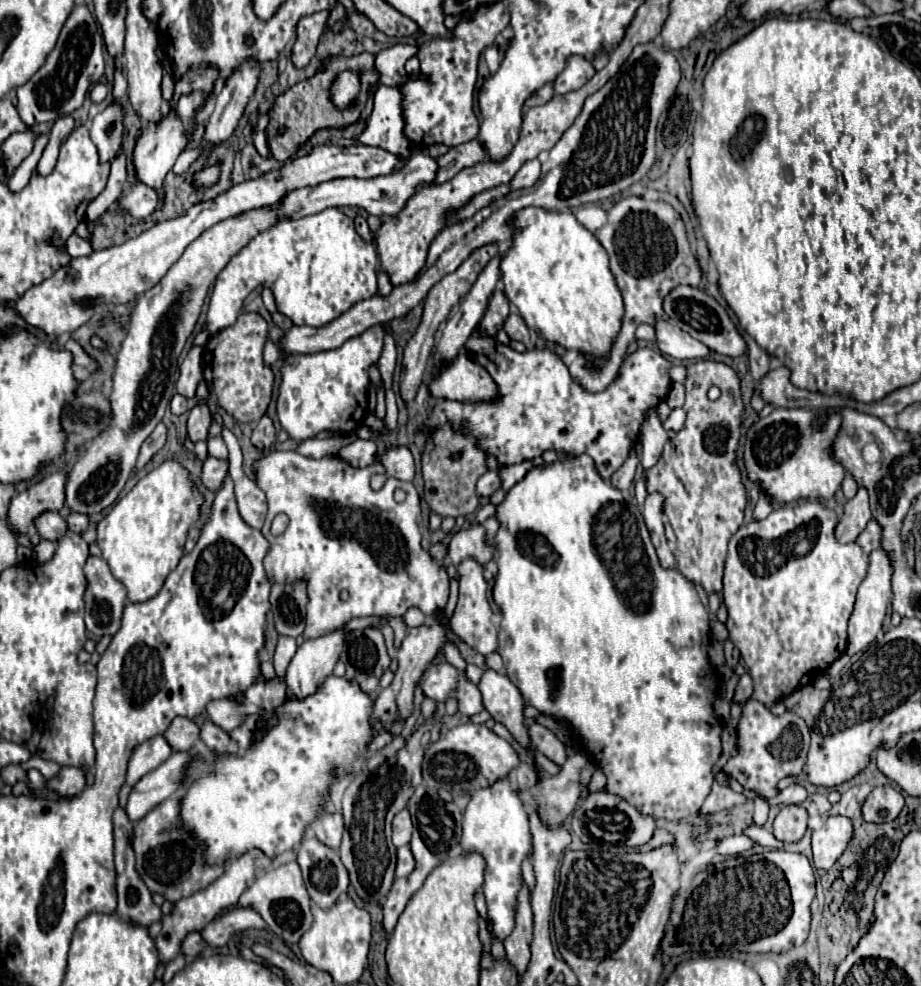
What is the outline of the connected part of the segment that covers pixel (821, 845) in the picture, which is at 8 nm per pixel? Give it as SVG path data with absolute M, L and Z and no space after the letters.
M830 816L820 830L812 834L814 866L830 870L852 838L852 820L846 816Z

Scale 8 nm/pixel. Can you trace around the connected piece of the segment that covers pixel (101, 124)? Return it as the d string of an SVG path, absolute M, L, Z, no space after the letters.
M110 102L90 124L90 138L98 148L100 164L112 164L122 152L124 114L116 102Z

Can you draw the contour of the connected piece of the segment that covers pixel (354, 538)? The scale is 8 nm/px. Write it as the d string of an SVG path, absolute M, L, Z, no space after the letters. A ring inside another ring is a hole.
M270 450L264 456L260 456L258 460L254 460L252 470L256 474L256 484L264 490L266 500L268 500L268 516L266 516L266 522L264 522L264 528L262 528L264 538L268 538L268 542L270 542L270 550L268 550L268 554L264 558L266 578L270 582L274 582L274 584L288 584L288 582L298 582L298 580L306 582L306 588L308 588L308 606L306 606L308 614L306 614L306 628L304 628L304 636L306 638L316 638L320 634L328 634L328 630L336 630L342 624L350 622L352 618L360 618L360 616L370 616L370 614L378 614L378 616L402 616L410 606L418 606L426 616L432 616L438 608L446 606L446 602L448 602L448 574L420 546L420 540L422 540L422 532L420 532L420 528L422 528L420 498L418 498L418 492L416 492L412 482L402 482L398 478L388 478L386 484L380 490L372 490L370 488L370 478L374 474L384 474L384 466L382 464L374 462L374 464L370 464L366 468L354 468L346 460L342 460L340 456L324 456L324 458L316 460L316 458L302 456L302 454L294 452L294 450L292 452ZM396 488L402 488L406 492L406 500L400 502L400 504L394 500L394 490ZM276 514L286 514L288 516L288 528L280 536L272 536L270 534L270 524L272 524Z

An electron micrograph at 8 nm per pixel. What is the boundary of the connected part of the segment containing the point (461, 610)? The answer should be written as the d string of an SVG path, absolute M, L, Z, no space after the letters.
M466 560L460 564L460 594L458 604L454 608L454 616L450 622L450 630L466 642L470 648L474 648L480 654L492 654L498 650L498 636L496 626L492 624L492 610L486 598L486 580L482 576L482 566L474 560Z

